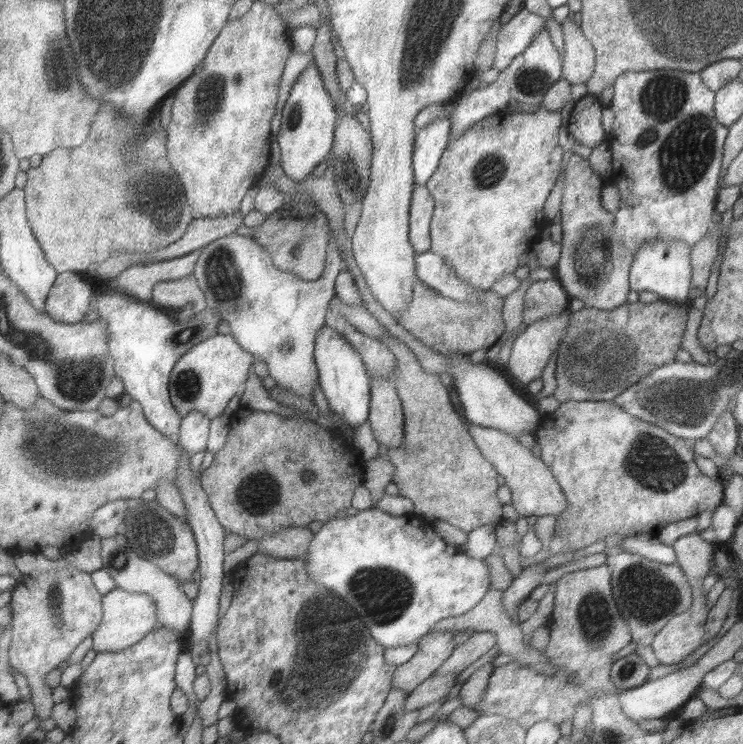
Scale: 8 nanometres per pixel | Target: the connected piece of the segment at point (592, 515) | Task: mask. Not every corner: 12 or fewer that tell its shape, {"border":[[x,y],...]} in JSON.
{"border":[[614,401],[541,416],[583,549],[716,508],[695,451]]}

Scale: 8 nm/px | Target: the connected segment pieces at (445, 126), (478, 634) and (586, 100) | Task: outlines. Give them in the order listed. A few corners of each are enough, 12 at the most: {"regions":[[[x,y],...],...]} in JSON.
{"regions":[[[452,117],[418,131],[414,167],[428,185],[440,168],[450,140]],[[474,631],[435,676],[461,673],[495,644],[496,634]],[[597,96],[573,107],[567,128],[581,145],[608,139]]]}

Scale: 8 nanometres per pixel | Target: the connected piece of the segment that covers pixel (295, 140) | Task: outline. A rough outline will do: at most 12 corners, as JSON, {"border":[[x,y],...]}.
{"border":[[310,64],[282,112],[282,166],[296,182],[334,154],[340,111]]}

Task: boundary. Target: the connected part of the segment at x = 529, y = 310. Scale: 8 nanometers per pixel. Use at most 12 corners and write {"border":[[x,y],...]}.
{"border":[[558,278],[534,281],[524,296],[533,324],[570,310]]}

